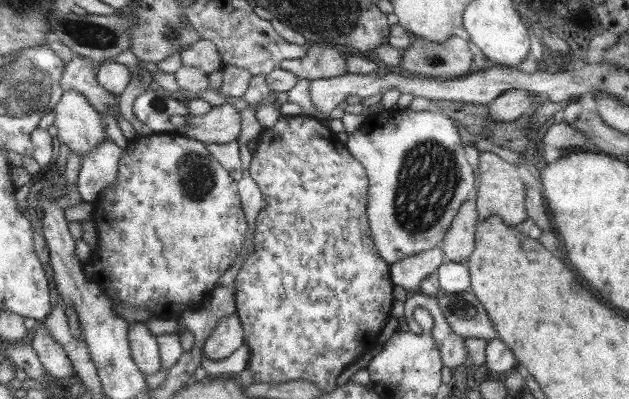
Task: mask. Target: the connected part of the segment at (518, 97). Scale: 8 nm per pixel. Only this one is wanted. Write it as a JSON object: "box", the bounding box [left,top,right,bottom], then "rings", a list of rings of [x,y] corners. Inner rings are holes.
{"box":[491,90,537,124],"rings":[[[505,90],[499,98],[491,102],[491,114],[496,121],[513,124],[523,116],[537,98],[527,90]]]}

